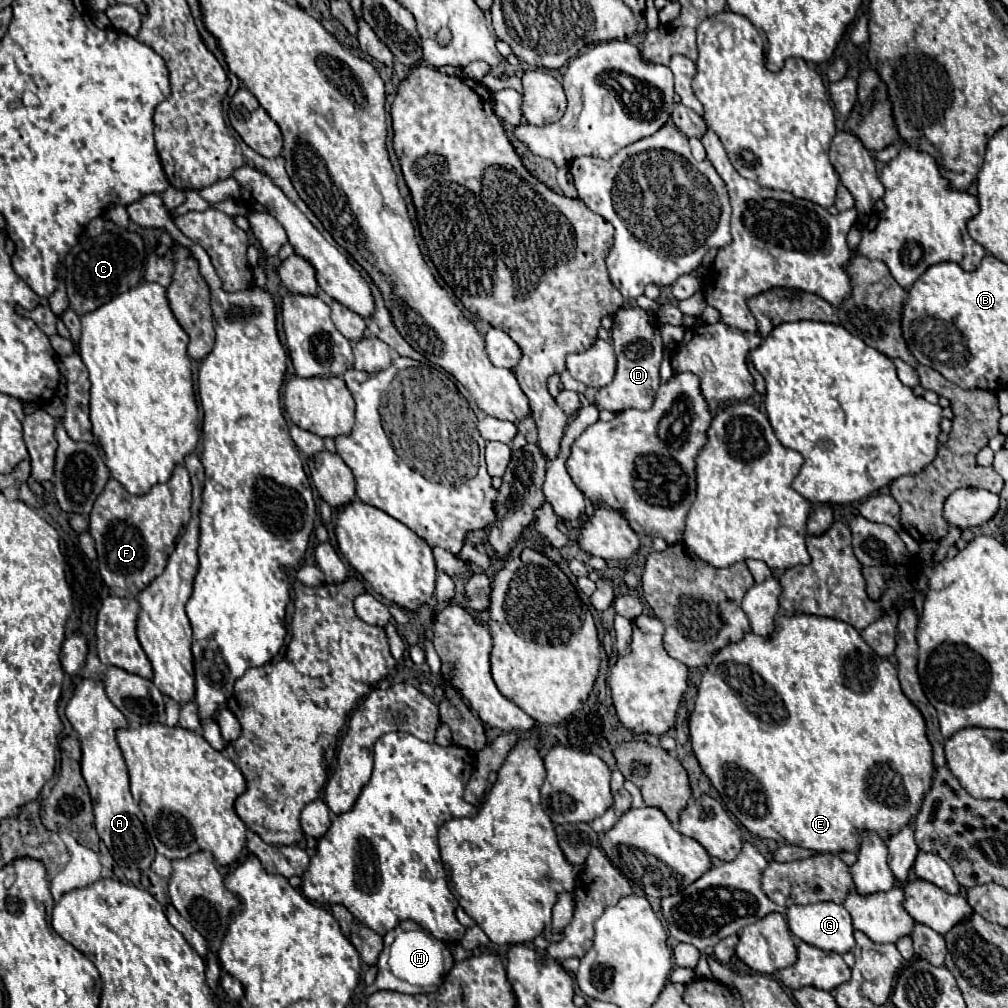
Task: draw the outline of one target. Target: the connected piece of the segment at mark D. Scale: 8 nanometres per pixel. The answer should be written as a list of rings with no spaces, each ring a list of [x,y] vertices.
[[[622,306],[614,312],[612,326],[612,344],[616,350],[618,366],[614,380],[596,392],[596,408],[622,412],[628,408],[650,410],[656,390],[660,386],[660,362],[662,362],[662,338],[660,338],[660,322],[654,314],[638,308],[638,306]]]

